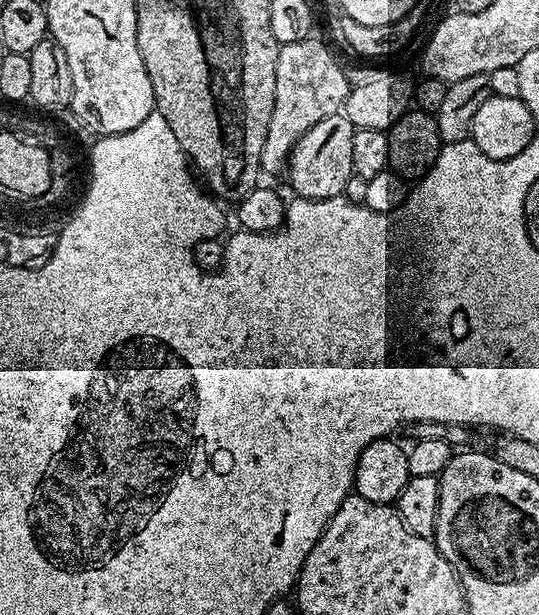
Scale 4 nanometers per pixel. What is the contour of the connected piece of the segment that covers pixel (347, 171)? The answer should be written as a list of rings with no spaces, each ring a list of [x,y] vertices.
[[[339,112],[322,119],[322,123],[314,123],[314,127],[310,127],[310,131],[306,131],[306,135],[302,135],[298,143],[294,143],[292,154],[288,156],[286,178],[288,177],[289,183],[292,184],[293,194],[296,197],[330,199],[343,194],[346,183],[350,183],[350,179],[354,176],[352,164],[354,163],[353,144],[356,131],[350,119],[346,119],[343,112]]]

